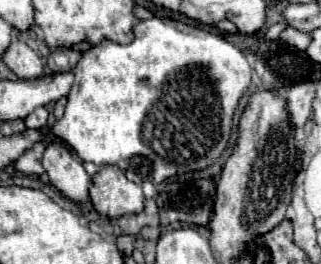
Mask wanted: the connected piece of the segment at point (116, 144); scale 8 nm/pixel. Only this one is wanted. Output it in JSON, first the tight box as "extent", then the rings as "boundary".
{"extent":[50,18,252,184],"boundary":[[[150,18],[140,22],[134,28],[134,42],[130,44],[116,44],[116,42],[102,42],[94,48],[90,48],[88,52],[84,52],[84,56],[80,58],[80,62],[76,64],[76,68],[72,70],[76,80],[74,86],[68,94],[68,104],[66,104],[66,112],[60,120],[54,122],[54,126],[50,128],[50,134],[58,140],[62,140],[64,144],[68,144],[84,162],[94,162],[96,166],[118,166],[128,180],[142,184],[144,180],[150,180],[152,184],[160,184],[166,178],[178,176],[178,174],[186,174],[186,172],[200,172],[208,166],[212,166],[226,150],[228,142],[230,142],[230,134],[232,134],[232,116],[238,108],[240,98],[244,96],[244,92],[250,86],[250,76],[252,76],[252,68],[248,64],[248,60],[244,58],[244,54],[230,42],[226,42],[222,36],[210,34],[198,26],[190,26],[172,18]]]}

